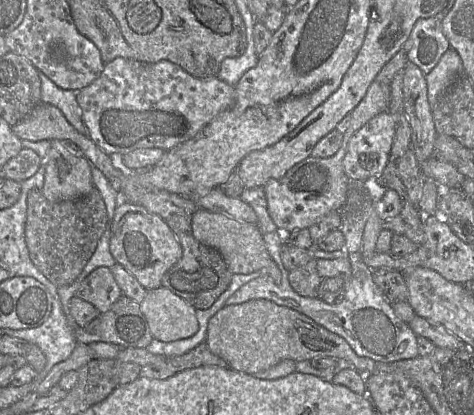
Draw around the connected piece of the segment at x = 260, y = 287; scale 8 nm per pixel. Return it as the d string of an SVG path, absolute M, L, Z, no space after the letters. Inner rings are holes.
M361 251L348 253L347 259L351 264L352 276L345 282L343 289L346 290L346 295L340 304L331 305L321 298L300 296L291 287L289 272L283 266L284 271L282 271L279 285L275 284L268 275L253 279L230 296L226 300L225 306L241 304L254 299L270 300L277 305L304 314L330 332L342 337L360 357L383 363L416 358L419 355L417 335L407 323L396 315L392 304L375 284L373 270L364 263ZM359 271L364 273L363 281L358 280Z

